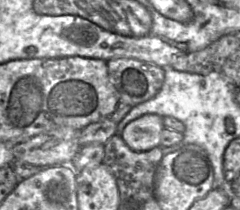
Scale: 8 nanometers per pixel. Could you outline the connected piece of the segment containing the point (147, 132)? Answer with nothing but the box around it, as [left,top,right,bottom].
[120,114,164,152]

